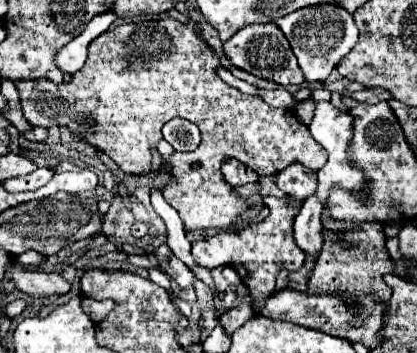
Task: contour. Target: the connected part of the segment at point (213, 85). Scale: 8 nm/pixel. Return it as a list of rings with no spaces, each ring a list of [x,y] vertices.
[[[166,16],[162,20],[144,20],[138,24],[120,24],[112,32],[100,34],[88,46],[86,64],[70,78],[70,82],[54,84],[50,80],[20,80],[16,84],[20,92],[24,118],[32,126],[68,126],[90,146],[102,150],[110,156],[126,174],[144,174],[150,172],[152,152],[150,146],[162,140],[162,126],[172,118],[192,120],[202,134],[200,146],[190,154],[172,156],[172,178],[176,184],[170,184],[166,192],[166,202],[178,210],[186,228],[226,228],[242,214],[248,204],[246,198],[238,196],[234,188],[222,178],[220,166],[224,156],[232,156],[256,174],[278,174],[286,166],[300,162],[302,166],[318,172],[326,164],[326,150],[312,138],[308,126],[296,120],[292,110],[272,108],[260,96],[248,96],[240,90],[222,82],[216,74],[220,60],[216,52],[200,38],[198,26],[190,26]]]

